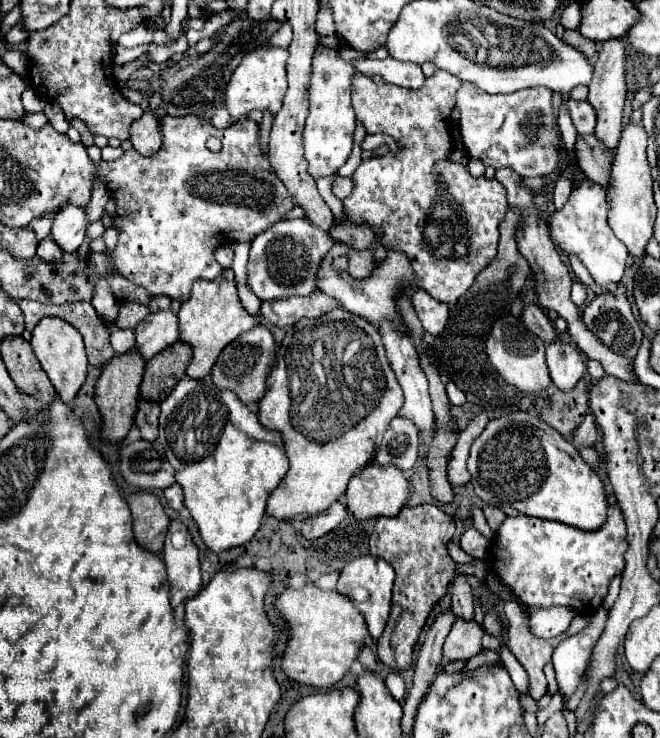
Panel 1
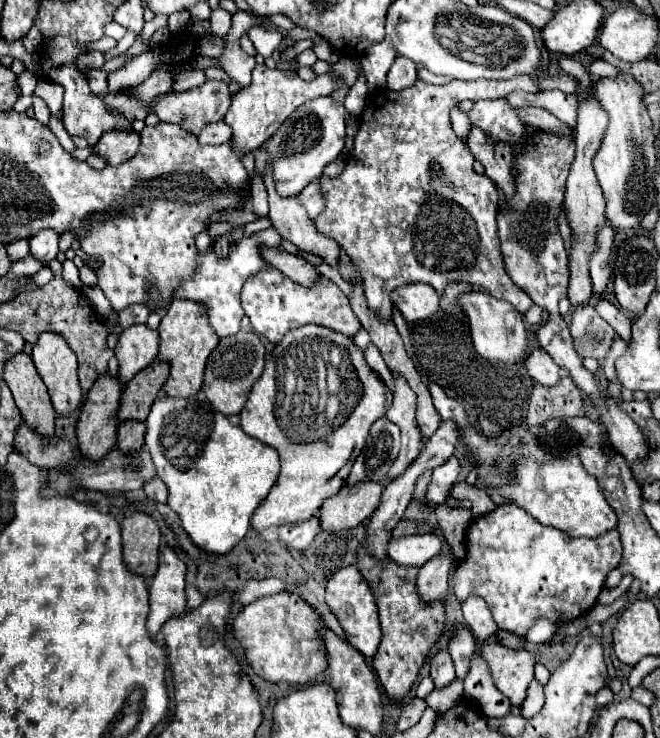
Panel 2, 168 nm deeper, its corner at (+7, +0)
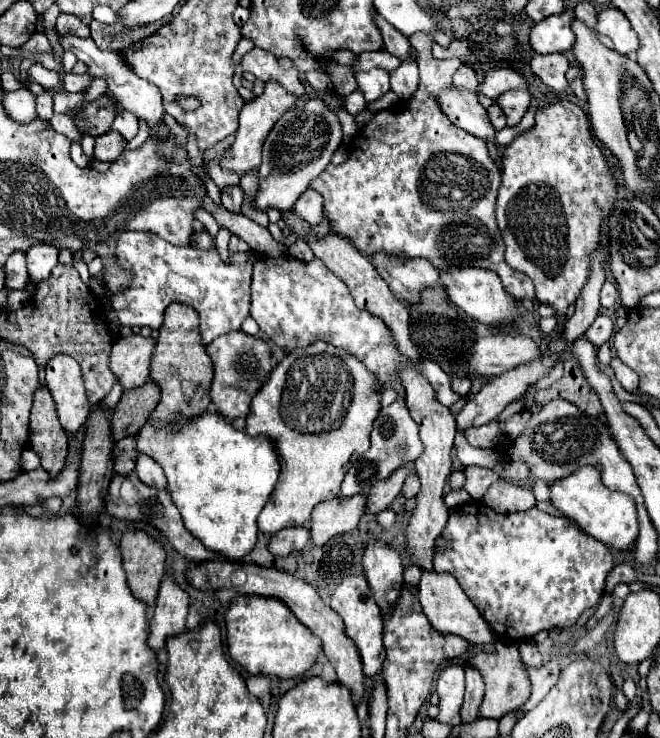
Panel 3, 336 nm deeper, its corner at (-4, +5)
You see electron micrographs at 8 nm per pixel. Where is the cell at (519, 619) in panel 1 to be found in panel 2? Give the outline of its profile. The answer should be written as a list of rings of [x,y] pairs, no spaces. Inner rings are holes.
[[[484,644],[480,656],[490,668],[494,686],[512,706],[520,706],[526,698],[528,684],[534,680],[534,664],[538,662],[538,656],[528,650],[510,650],[502,644]]]

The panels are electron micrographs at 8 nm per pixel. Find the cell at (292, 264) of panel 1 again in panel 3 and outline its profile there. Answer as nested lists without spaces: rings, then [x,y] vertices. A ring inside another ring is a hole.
[[[125,231],[125,233],[121,233],[121,237],[117,241],[115,255],[117,255],[117,263],[133,273],[133,281],[131,281],[129,289],[125,289],[117,295],[109,295],[111,305],[117,311],[121,325],[159,329],[161,323],[163,323],[165,307],[169,303],[177,301],[177,303],[191,305],[199,313],[199,317],[201,317],[201,323],[199,323],[201,337],[203,337],[203,343],[209,345],[213,339],[241,329],[241,323],[249,317],[249,307],[251,307],[249,285],[251,285],[253,263],[257,259],[257,255],[251,249],[245,251],[245,253],[229,251],[229,261],[225,263],[215,247],[213,249],[197,249],[197,247],[191,247],[191,245],[189,247],[177,247],[177,245],[171,245],[171,243],[163,241],[161,237],[157,237],[153,233]]]

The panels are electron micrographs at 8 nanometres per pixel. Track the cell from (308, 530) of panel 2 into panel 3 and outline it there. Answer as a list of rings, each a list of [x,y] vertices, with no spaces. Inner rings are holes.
[[[287,527],[271,537],[269,551],[273,555],[283,557],[283,555],[289,555],[293,549],[301,551],[309,541],[311,541],[311,533],[307,527]]]

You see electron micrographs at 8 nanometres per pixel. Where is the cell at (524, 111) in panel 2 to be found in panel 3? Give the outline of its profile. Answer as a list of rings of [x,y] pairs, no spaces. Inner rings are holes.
[[[507,91],[497,99],[497,103],[507,115],[507,125],[517,125],[529,109],[531,95],[527,91]]]

